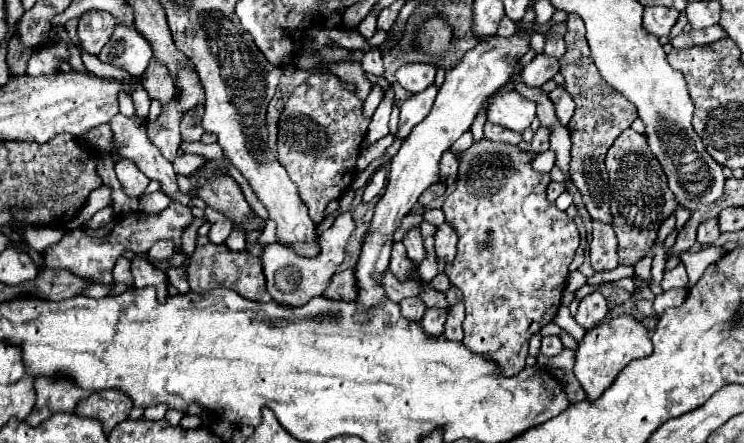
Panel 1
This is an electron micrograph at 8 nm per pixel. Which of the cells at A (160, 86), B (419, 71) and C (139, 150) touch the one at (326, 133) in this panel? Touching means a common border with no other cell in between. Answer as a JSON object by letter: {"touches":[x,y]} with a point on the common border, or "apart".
{"A":"apart","B":"apart","C":"apart"}

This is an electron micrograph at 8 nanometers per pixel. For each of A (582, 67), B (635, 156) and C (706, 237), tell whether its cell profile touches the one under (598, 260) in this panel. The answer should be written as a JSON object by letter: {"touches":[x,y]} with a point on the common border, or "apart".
{"A":{"touches":[601,221]},"B":{"touches":[617,243]},"C":"apart"}

